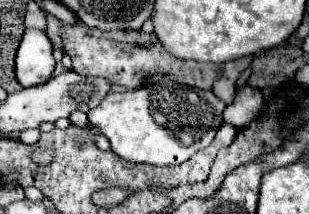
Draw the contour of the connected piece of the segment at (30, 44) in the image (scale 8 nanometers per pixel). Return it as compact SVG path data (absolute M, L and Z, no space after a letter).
M26 28L18 54L16 54L18 82L24 88L44 84L52 78L54 66L56 66L56 62L52 56L52 42L48 40L46 32Z

